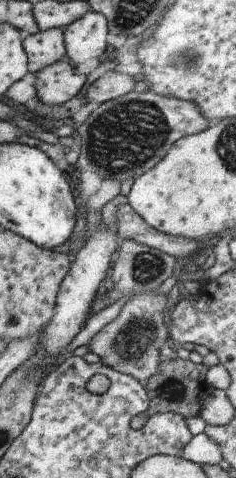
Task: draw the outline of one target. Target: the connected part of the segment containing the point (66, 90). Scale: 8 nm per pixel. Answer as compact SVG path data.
M61 61L46 67L36 74L38 99L49 106L70 101L84 89L86 75L76 73L70 63Z

